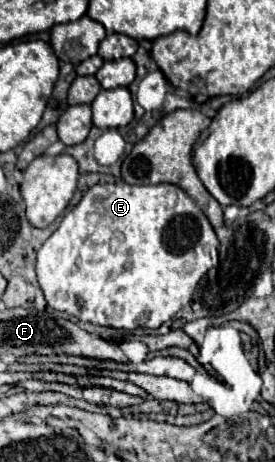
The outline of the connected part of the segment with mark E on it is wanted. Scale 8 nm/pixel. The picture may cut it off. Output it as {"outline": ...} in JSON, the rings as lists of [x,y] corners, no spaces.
{"outline":[[[104,183],[90,187],[38,249],[36,275],[46,303],[56,311],[114,329],[158,329],[190,303],[200,277],[219,265],[218,247],[219,241],[208,217],[178,185]]]}

